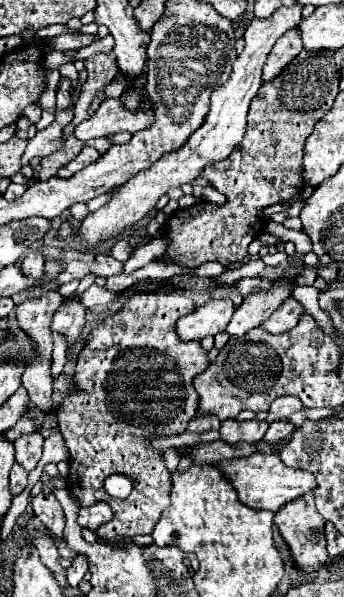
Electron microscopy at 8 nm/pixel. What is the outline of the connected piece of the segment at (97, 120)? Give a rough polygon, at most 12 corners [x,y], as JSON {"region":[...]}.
{"region":[[142,89],[136,111],[122,97],[106,99],[74,129],[80,141],[154,123],[154,103]]}

